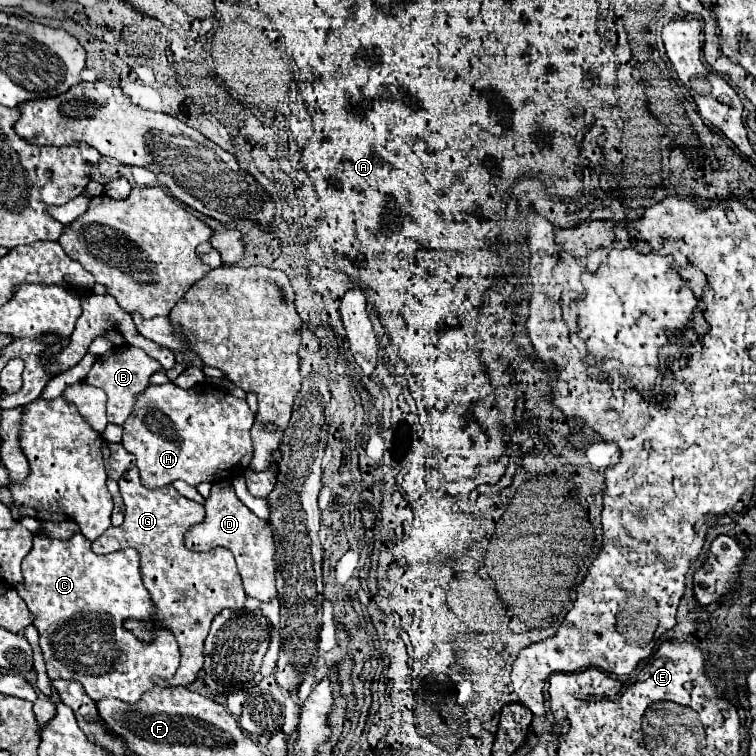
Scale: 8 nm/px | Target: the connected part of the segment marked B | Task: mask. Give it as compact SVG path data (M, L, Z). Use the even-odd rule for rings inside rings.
M123 344L123 346L115 346L107 354L99 356L95 360L93 368L89 370L89 374L85 376L85 382L101 388L107 394L107 420L113 424L123 424L133 410L137 394L141 394L147 388L151 374L157 372L159 368L161 368L161 364L157 360L153 360L151 356L147 356L143 350Z

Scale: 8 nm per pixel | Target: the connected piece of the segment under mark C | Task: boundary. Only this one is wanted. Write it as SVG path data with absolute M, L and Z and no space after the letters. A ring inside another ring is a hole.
M73 534L67 540L35 536L31 552L23 558L23 576L25 576L25 584L17 588L17 594L27 602L29 610L35 614L35 628L39 630L41 636L39 644L51 680L55 678L77 680L95 702L105 696L111 696L133 704L141 700L141 696L151 686L155 686L151 682L153 676L163 676L163 678L175 676L181 654L169 630L157 626L153 630L155 642L143 644L133 636L133 632L123 628L123 622L129 618L147 620L153 616L153 602L139 574L137 550L125 548L119 552L97 556L91 550L91 542L85 540L81 534Z

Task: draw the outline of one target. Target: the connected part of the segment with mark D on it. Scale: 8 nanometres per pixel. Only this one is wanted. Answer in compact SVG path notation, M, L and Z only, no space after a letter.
M215 482L211 486L211 494L205 500L205 522L199 526L189 528L185 534L185 546L189 550L211 550L211 548L227 548L233 552L237 560L237 568L243 580L245 594L251 598L257 598L261 602L271 602L277 596L275 588L275 540L273 540L273 528L269 528L269 522L259 520L237 500L231 486L225 482Z

